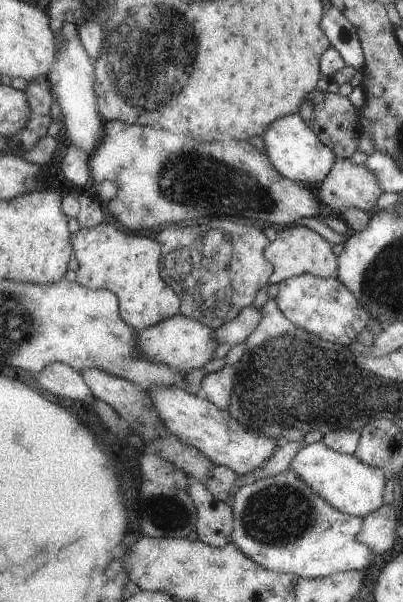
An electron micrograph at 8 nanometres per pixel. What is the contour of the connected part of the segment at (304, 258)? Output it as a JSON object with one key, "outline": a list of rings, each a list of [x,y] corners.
{"outline":[[[300,224],[280,227],[277,237],[271,244],[268,244],[264,255],[276,265],[276,271],[271,276],[272,284],[307,273],[323,278],[335,277],[335,270],[338,269],[338,258],[333,254],[331,243],[321,238],[316,231],[309,230],[309,227]]]}

